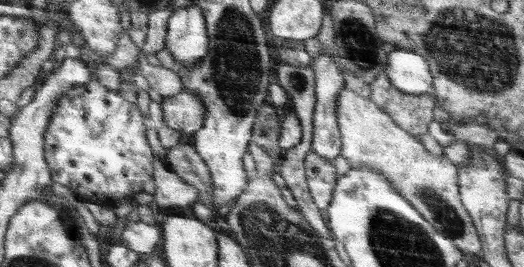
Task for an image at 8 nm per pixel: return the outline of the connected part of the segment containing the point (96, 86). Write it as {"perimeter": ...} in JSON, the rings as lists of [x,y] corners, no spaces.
{"perimeter":[[[99,79],[88,84],[79,84],[65,92],[60,104],[56,106],[46,138],[48,165],[52,168],[54,180],[69,187],[85,204],[95,203],[119,210],[119,205],[142,192],[142,182],[152,178],[155,172],[153,150],[146,138],[146,126],[142,116],[138,116],[138,106],[108,88]]]}

